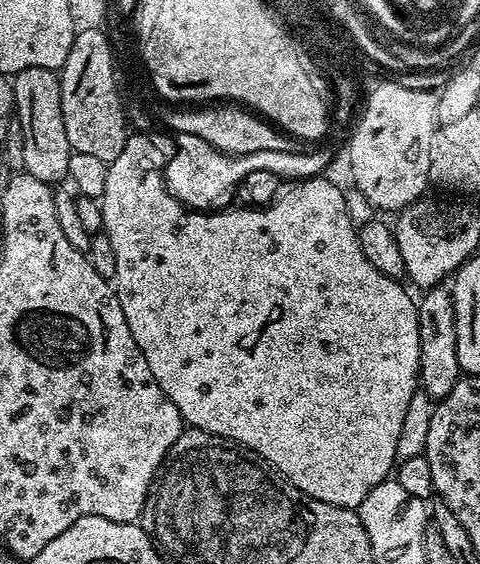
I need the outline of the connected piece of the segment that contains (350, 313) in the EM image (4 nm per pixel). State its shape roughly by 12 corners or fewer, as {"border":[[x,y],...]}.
{"border":[[132,133],[103,229],[184,423],[325,504],[397,466],[419,307],[345,193],[188,209]]}

